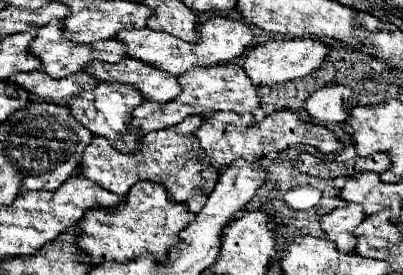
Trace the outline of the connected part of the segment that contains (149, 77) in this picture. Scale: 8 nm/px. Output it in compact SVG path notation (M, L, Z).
M126 57L120 63L92 61L86 71L96 75L98 81L134 85L136 89L140 89L144 99L152 99L158 103L172 101L178 97L178 93L182 93L178 77L162 73L162 69L158 71L152 65L146 65L146 61L134 61L132 57Z

